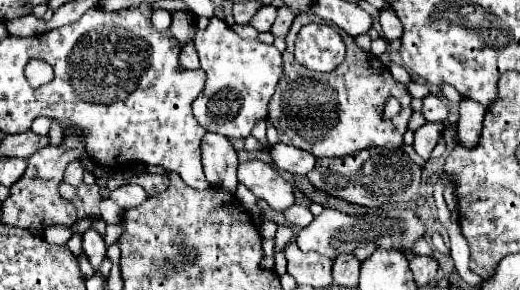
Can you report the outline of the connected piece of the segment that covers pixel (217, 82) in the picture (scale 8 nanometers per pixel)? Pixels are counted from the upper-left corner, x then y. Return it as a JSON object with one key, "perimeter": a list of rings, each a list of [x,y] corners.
{"perimeter":[[[210,18],[210,24],[196,32],[194,44],[208,76],[204,92],[192,104],[196,120],[208,132],[246,138],[254,124],[268,116],[268,102],[282,74],[282,54],[272,44],[240,38],[220,18]]]}

